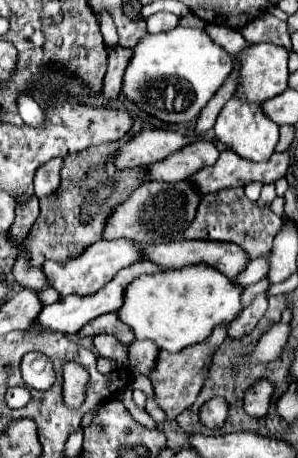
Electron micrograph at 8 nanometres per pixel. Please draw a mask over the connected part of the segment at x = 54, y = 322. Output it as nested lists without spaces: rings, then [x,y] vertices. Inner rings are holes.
[[[138,261],[136,265],[130,265],[128,269],[122,269],[118,273],[116,279],[112,279],[108,285],[104,285],[100,291],[92,293],[92,295],[68,295],[68,297],[62,297],[58,299],[56,303],[48,305],[42,309],[34,329],[52,329],[52,331],[58,331],[58,333],[64,333],[64,335],[70,335],[70,333],[78,333],[86,323],[90,323],[92,319],[96,319],[98,315],[104,315],[104,313],[110,313],[110,311],[118,311],[124,303],[124,293],[126,293],[126,287],[140,275],[144,273],[158,273],[158,271],[168,271],[166,267],[160,267],[152,261]]]

